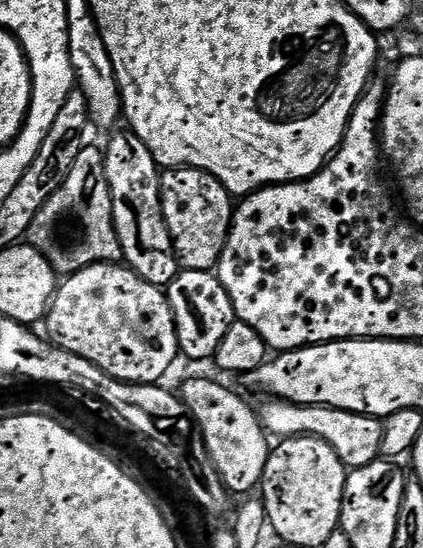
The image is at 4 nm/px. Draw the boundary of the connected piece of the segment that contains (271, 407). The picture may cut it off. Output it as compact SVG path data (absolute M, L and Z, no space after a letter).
M266 399L257 413L262 420L264 430L272 437L285 439L291 437L316 437L329 443L338 458L349 470L365 468L381 458L381 440L383 422L368 414L345 412L341 409L329 409L328 406L293 405L292 402L279 399Z

